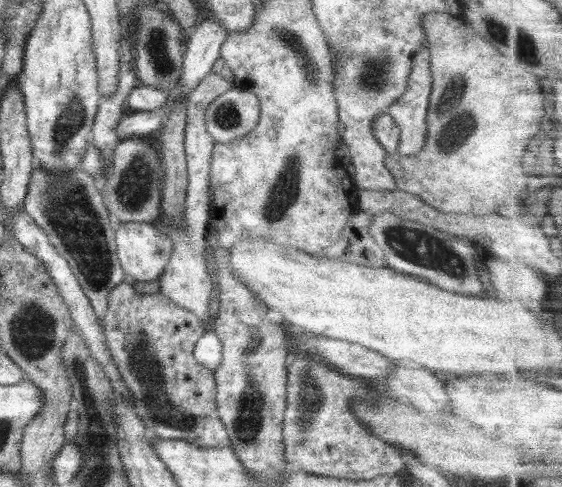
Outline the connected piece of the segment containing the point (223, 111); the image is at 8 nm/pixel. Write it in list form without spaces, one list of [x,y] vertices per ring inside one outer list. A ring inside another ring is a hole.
[[[233,87],[212,101],[205,126],[215,143],[227,144],[254,130],[260,120],[260,102],[252,93]]]

